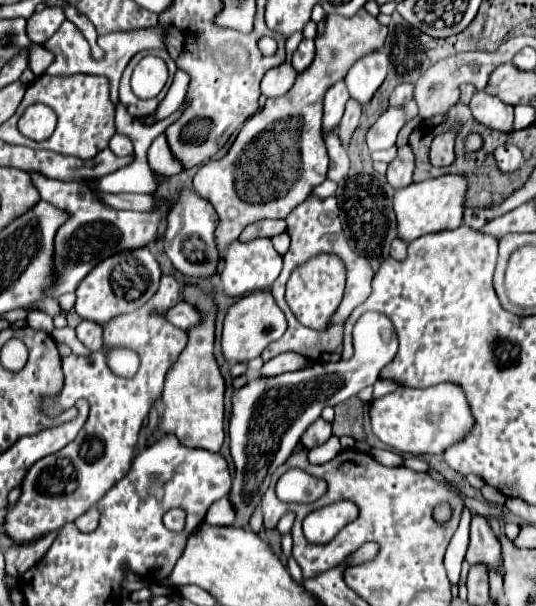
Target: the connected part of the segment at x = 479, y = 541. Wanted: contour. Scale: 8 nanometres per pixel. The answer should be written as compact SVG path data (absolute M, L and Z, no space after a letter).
M478 514L472 518L472 524L470 524L470 546L466 552L466 562L470 566L480 564L480 566L486 566L488 570L498 568L500 572L504 572L500 542L494 536L486 518Z

